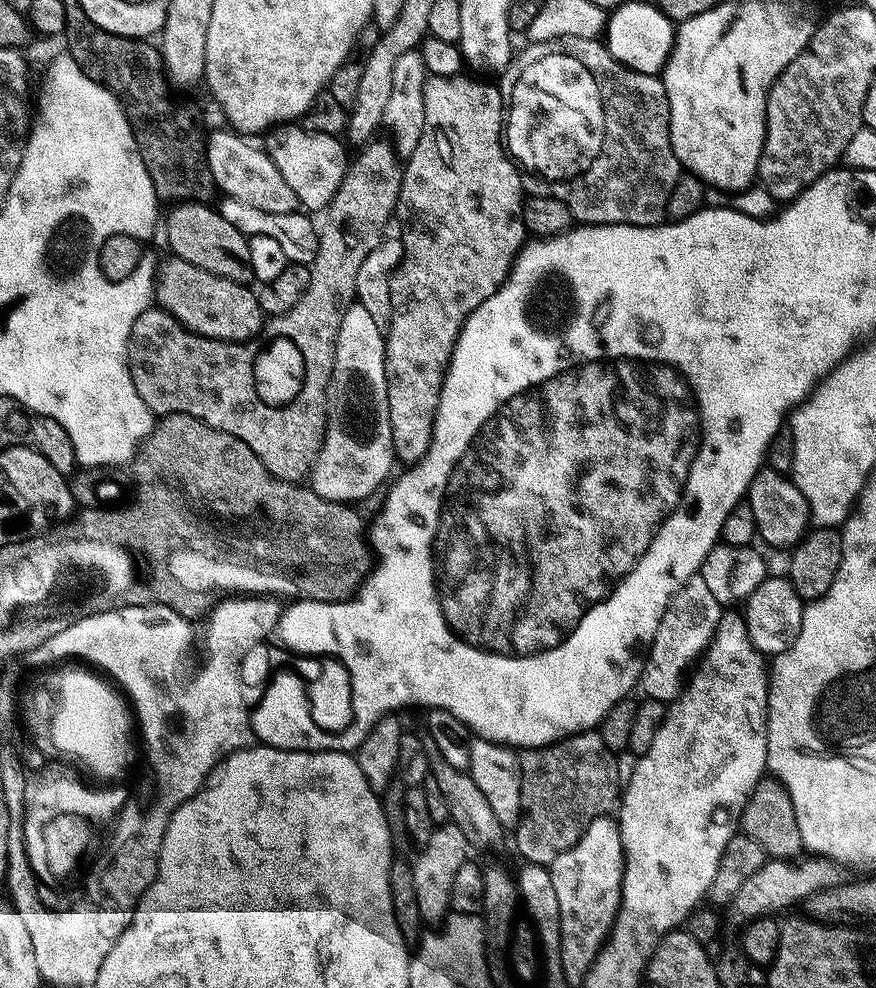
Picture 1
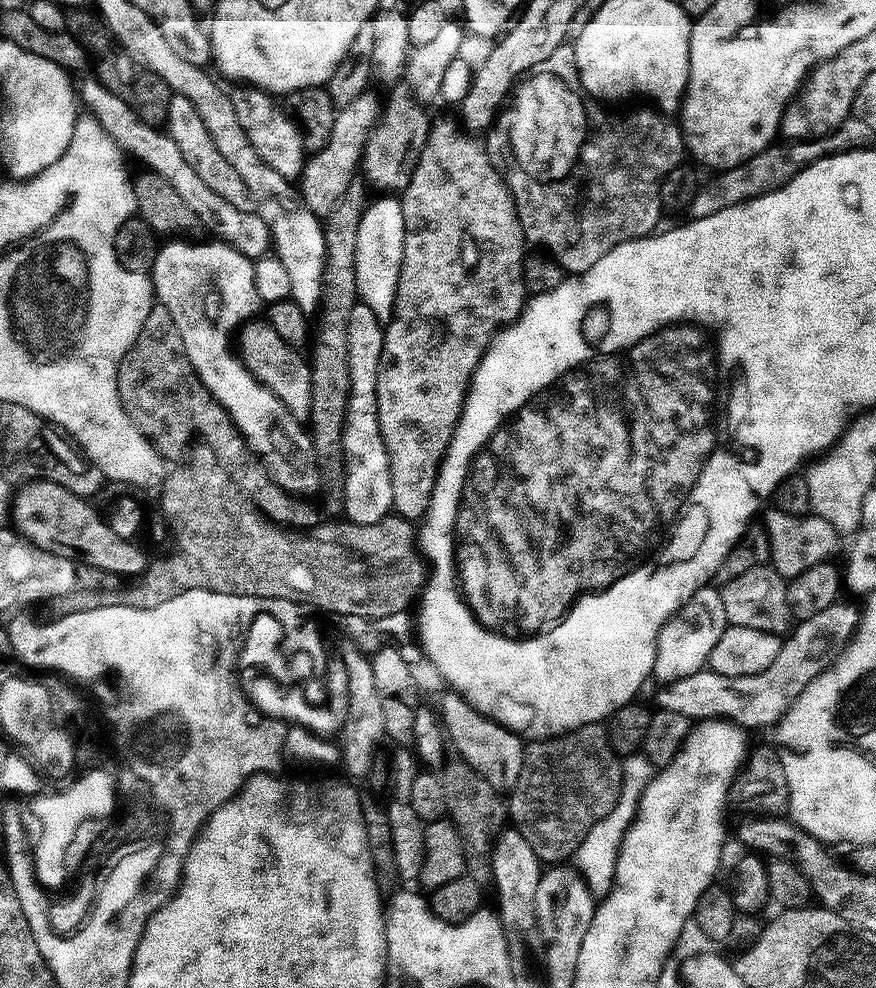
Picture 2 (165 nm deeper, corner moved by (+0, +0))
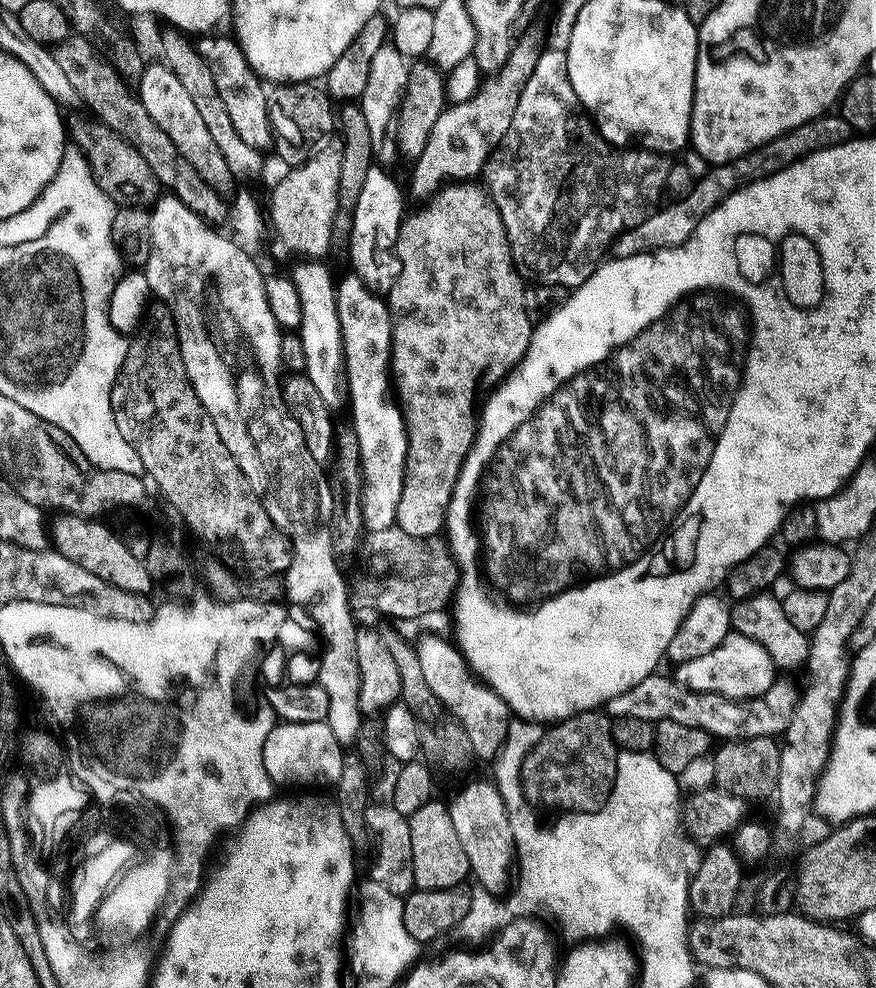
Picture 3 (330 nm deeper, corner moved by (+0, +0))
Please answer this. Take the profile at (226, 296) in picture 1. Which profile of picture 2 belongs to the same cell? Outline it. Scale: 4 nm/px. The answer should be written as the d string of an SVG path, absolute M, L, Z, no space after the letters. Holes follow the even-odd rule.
M252 318L239 329L240 348L238 355L240 361L248 367L248 373L256 377L259 384L264 385L280 399L290 410L295 420L307 421L310 414L310 368L307 359L299 356L297 349L288 344L271 328L264 318Z

